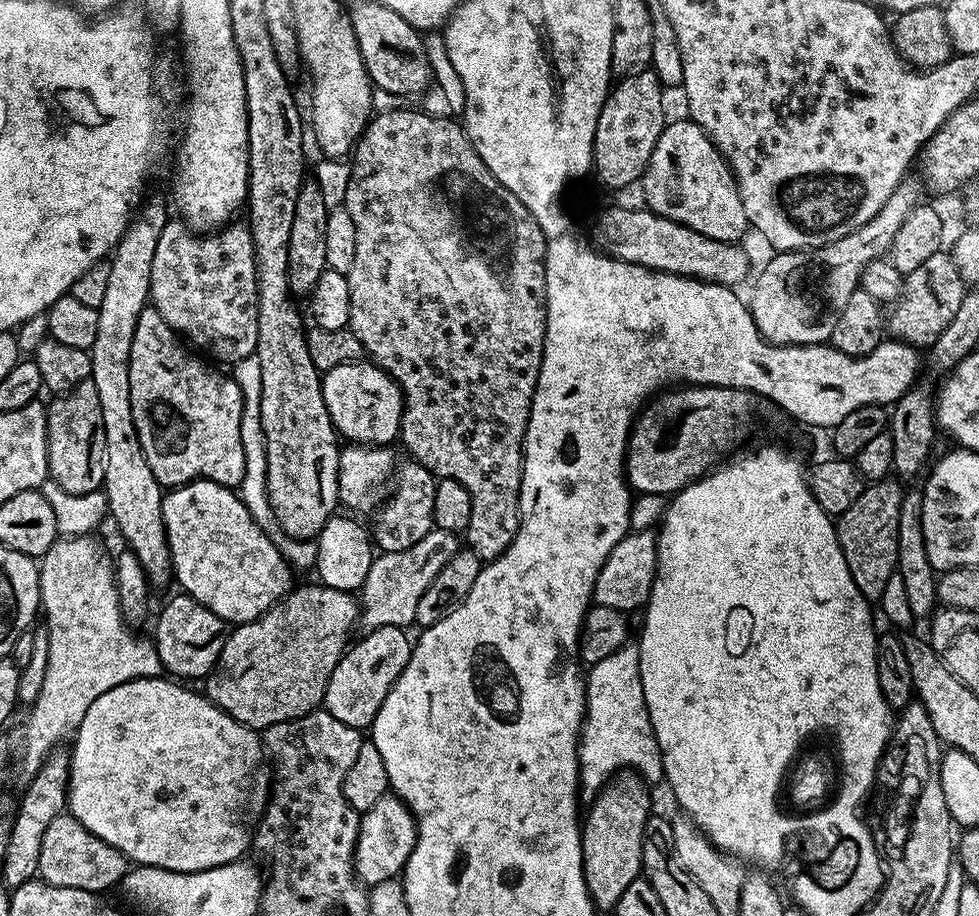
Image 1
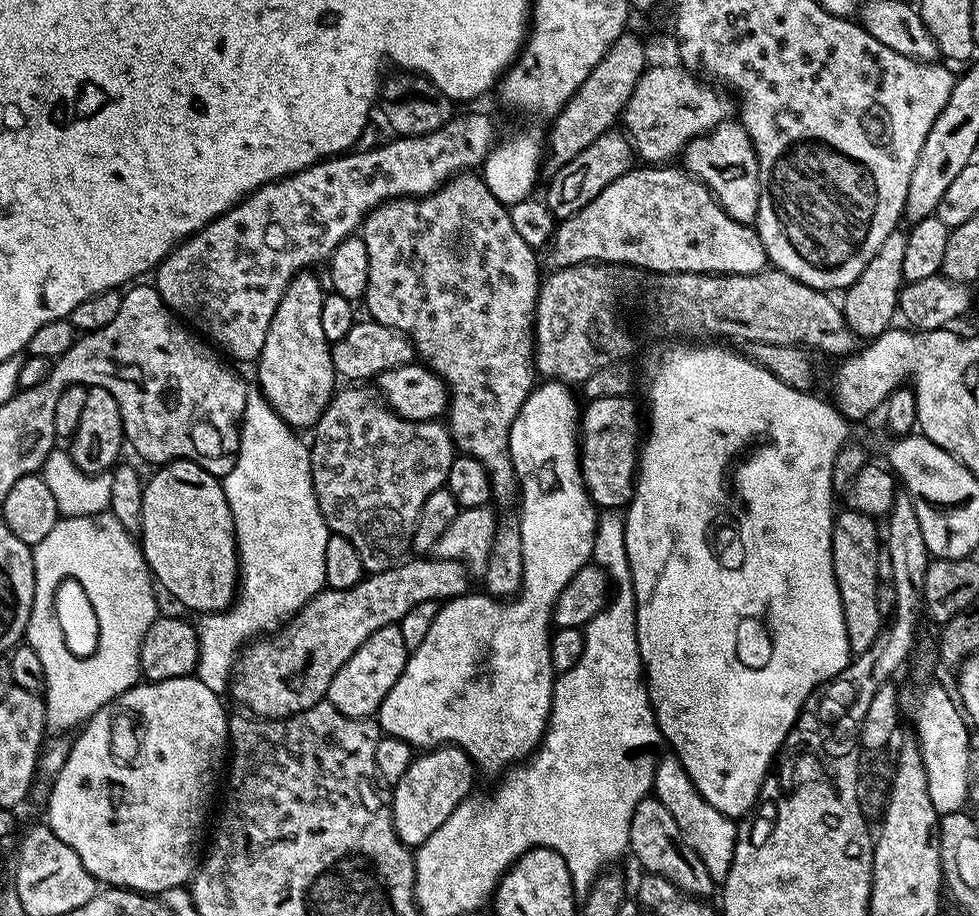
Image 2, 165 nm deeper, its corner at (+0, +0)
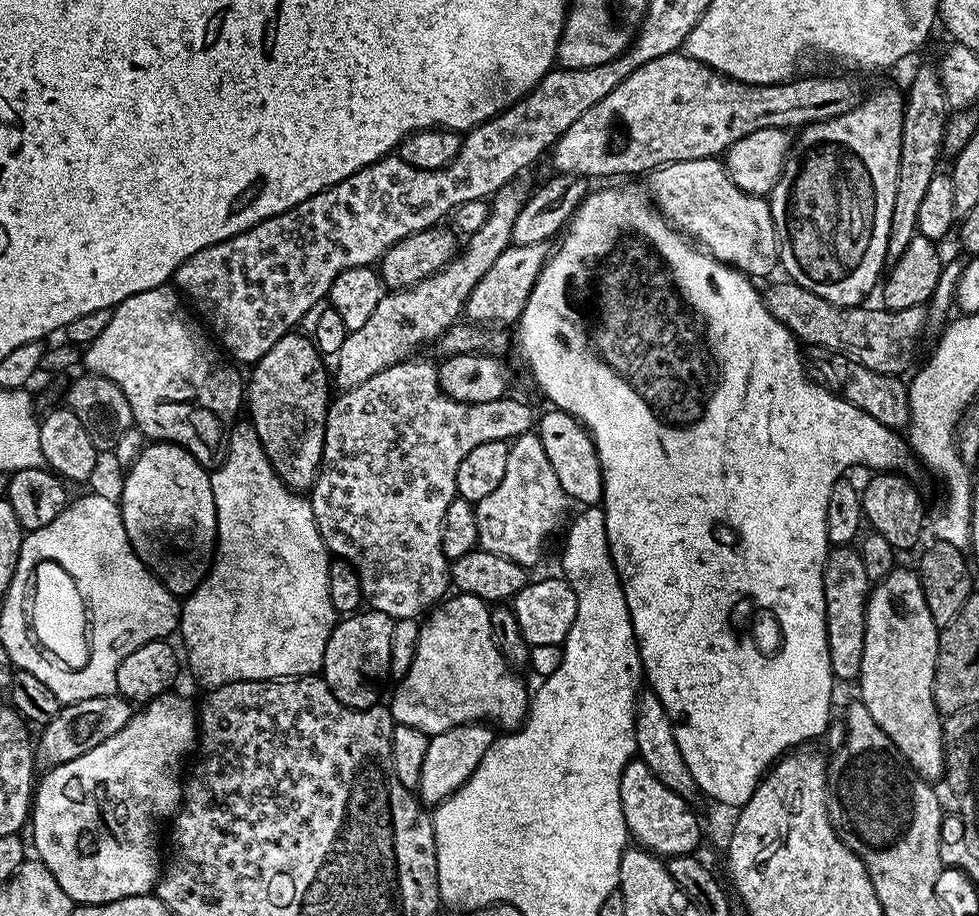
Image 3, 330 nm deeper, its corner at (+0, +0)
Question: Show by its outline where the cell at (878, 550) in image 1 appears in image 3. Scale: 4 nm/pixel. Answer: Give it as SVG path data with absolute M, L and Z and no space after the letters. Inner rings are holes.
M852 546L831 549L824 563L826 598L826 646L830 650L830 670L837 681L859 681L862 650L866 642L866 606L870 583L859 551Z

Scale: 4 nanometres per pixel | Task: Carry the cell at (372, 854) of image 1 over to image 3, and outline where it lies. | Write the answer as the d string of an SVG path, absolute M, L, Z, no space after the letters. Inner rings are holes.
M488 722L463 724L450 730L442 730L442 734L431 737L426 746L426 759L422 762L418 799L425 806L435 806L446 798L450 798L478 770L478 762L482 762L482 754L490 750L497 733Z

